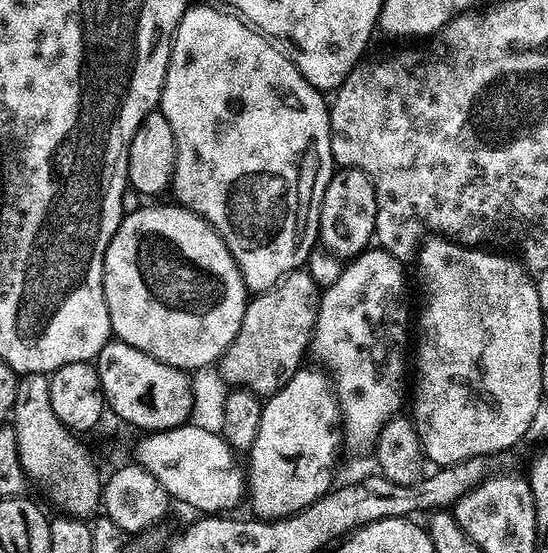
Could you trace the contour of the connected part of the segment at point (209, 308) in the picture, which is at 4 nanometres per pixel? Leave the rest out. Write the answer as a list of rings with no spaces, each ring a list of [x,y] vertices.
[[[179,203],[172,205],[152,205],[149,209],[136,209],[125,212],[120,219],[120,226],[115,235],[110,239],[110,247],[106,247],[106,259],[104,260],[104,294],[106,295],[106,307],[110,311],[110,323],[113,334],[119,340],[128,345],[138,347],[142,352],[150,354],[167,365],[173,365],[175,369],[195,371],[208,366],[215,366],[220,357],[230,347],[234,335],[238,335],[238,327],[242,323],[244,306],[249,300],[250,294],[244,287],[244,280],[238,271],[236,261],[230,255],[226,243],[216,230],[208,224],[204,218],[192,213]]]

